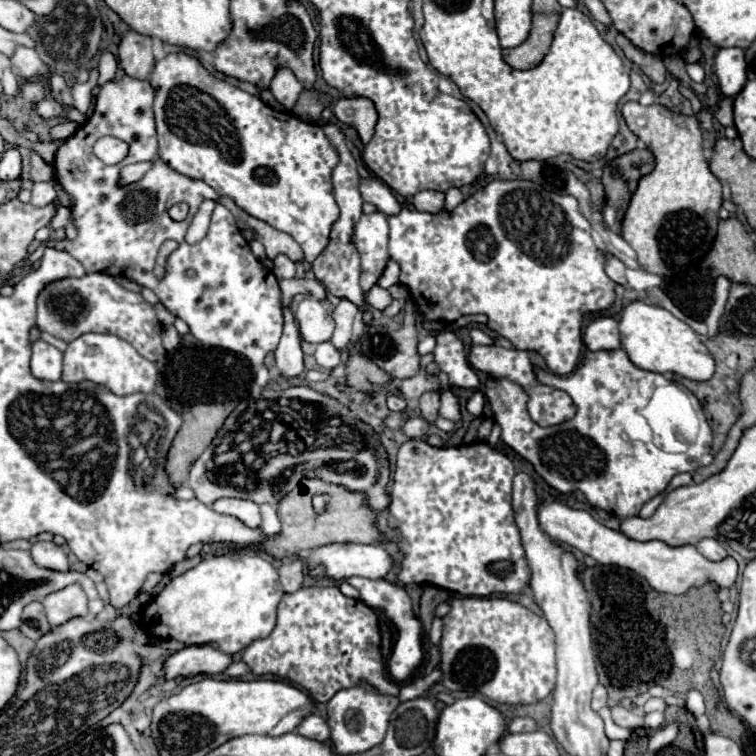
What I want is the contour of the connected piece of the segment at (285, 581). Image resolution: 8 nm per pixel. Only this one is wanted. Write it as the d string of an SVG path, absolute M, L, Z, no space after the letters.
M299 559L291 561L291 563L283 563L279 567L279 579L281 579L281 587L285 593L293 593L303 585L303 563Z

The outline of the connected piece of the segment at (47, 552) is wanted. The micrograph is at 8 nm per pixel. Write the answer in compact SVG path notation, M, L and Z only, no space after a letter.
M39 541L39 543L33 545L31 555L33 555L33 561L35 561L39 567L53 569L53 571L69 571L67 555L65 555L65 551L63 551L59 545L55 545L55 543Z

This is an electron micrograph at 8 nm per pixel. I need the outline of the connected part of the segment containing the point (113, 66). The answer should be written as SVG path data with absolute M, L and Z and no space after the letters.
M103 51L101 59L99 59L99 81L97 81L97 85L103 87L107 81L111 81L115 71L117 71L117 59L109 51Z

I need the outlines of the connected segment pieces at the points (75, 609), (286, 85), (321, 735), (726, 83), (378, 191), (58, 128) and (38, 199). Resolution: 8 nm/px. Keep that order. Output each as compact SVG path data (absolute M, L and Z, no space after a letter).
M79 583L67 585L61 591L49 593L43 601L43 607L45 607L47 619L53 627L61 625L63 621L69 621L71 617L81 617L81 615L89 613L87 595Z
M277 67L269 89L275 95L275 99L279 103L283 103L285 109L291 109L295 105L299 93L303 91L303 83L295 77L295 73L289 67Z
M309 715L303 719L303 723L299 725L297 733L309 737L309 739L315 739L315 741L329 741L331 737L331 729L327 725L325 719L321 719L319 715Z
M721 49L715 57L715 73L723 97L735 97L747 81L747 61L743 49Z
M375 177L361 179L361 195L367 203L373 203L385 215L397 215L401 211L401 205L391 187Z
M63 121L63 123L55 125L55 127L51 127L51 139L63 141L63 139L71 137L75 133L75 129L77 129L77 125L73 121Z
M35 183L31 193L33 193L31 195L31 205L35 205L35 207L43 207L43 205L57 199L57 191L51 183Z

